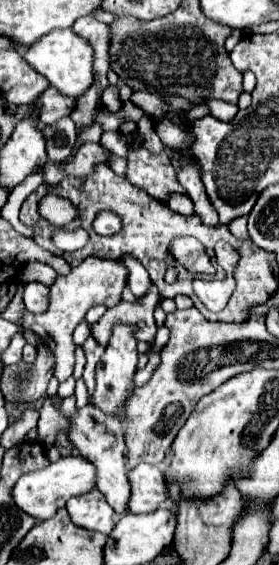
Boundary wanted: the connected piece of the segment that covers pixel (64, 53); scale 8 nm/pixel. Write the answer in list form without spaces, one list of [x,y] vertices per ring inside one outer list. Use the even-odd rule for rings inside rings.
[[[53,30],[51,34],[41,36],[37,42],[33,42],[27,52],[23,54],[23,60],[37,70],[39,74],[43,74],[49,84],[53,88],[57,88],[61,94],[65,96],[81,96],[87,86],[91,86],[93,82],[93,48],[89,48],[89,44],[83,38],[77,38],[77,34],[73,34],[73,30]]]

